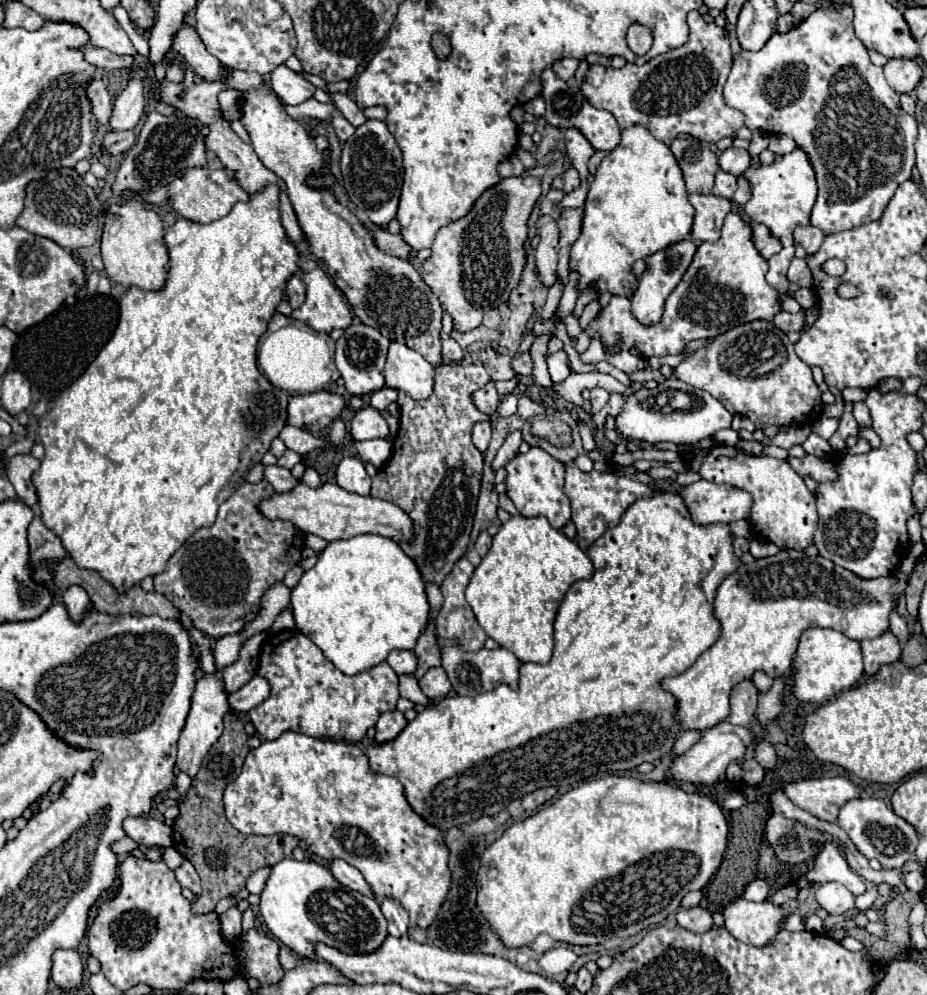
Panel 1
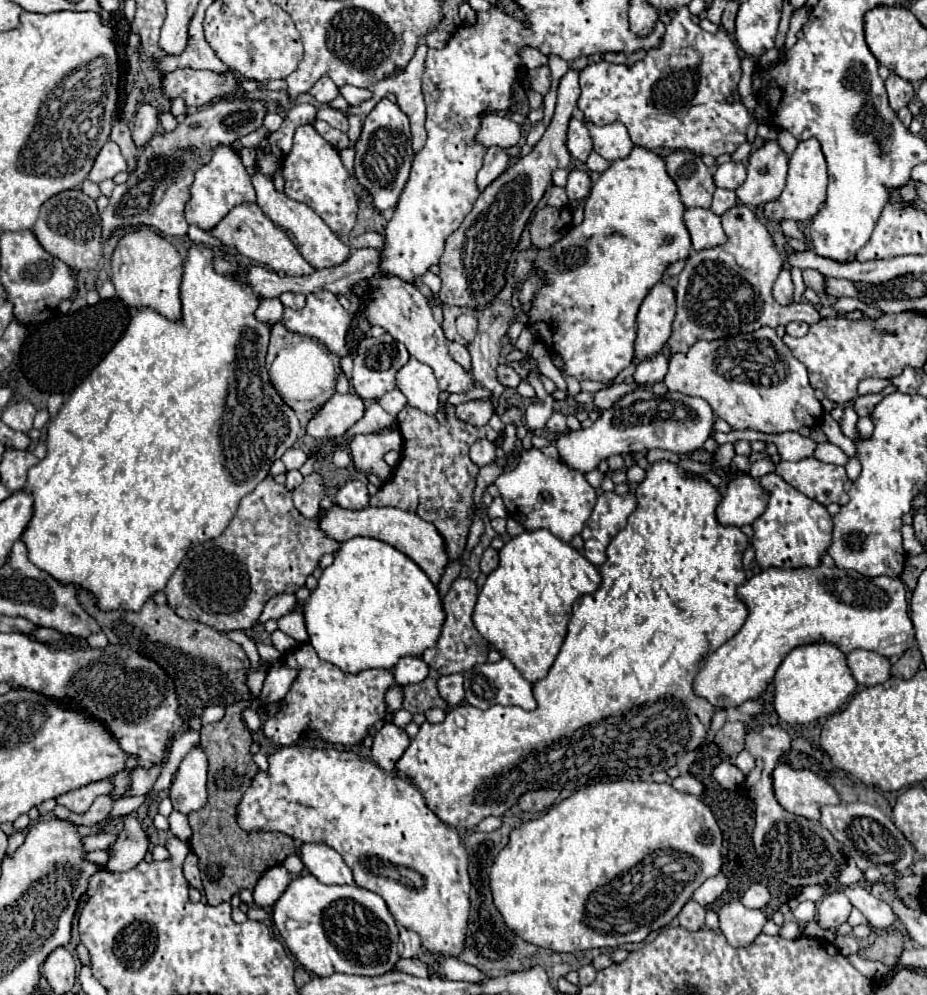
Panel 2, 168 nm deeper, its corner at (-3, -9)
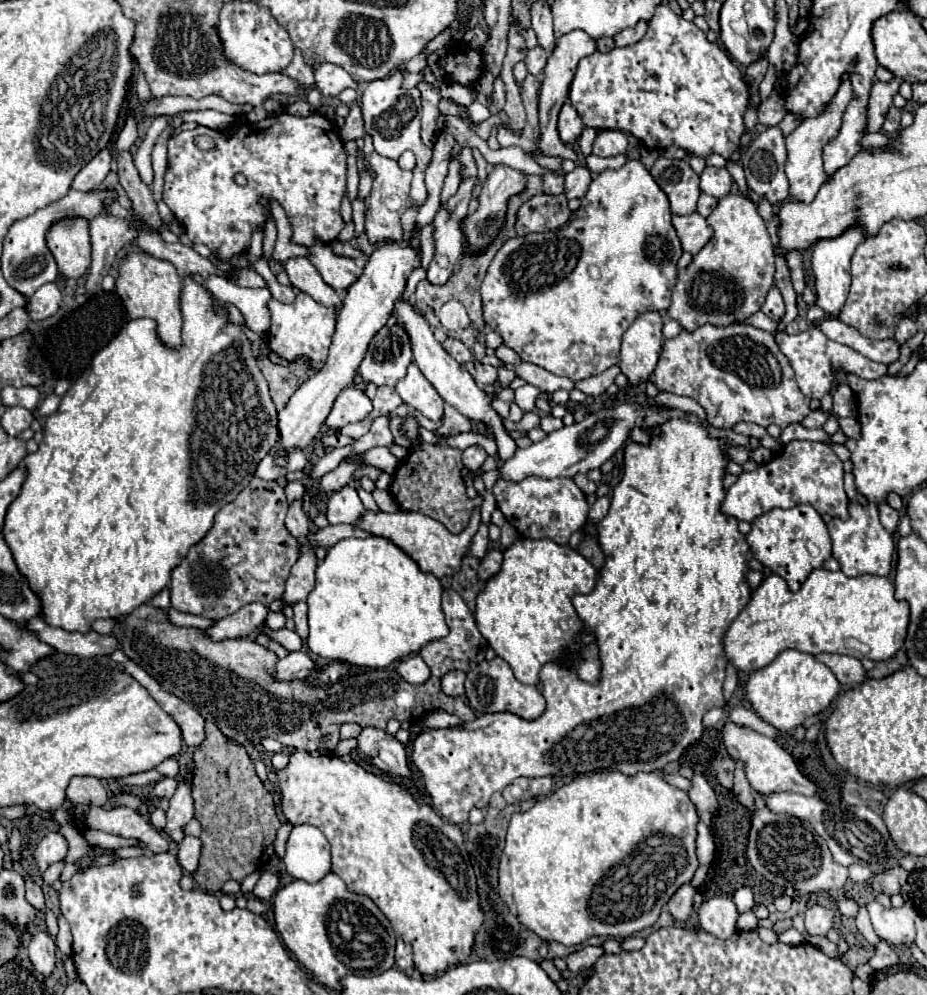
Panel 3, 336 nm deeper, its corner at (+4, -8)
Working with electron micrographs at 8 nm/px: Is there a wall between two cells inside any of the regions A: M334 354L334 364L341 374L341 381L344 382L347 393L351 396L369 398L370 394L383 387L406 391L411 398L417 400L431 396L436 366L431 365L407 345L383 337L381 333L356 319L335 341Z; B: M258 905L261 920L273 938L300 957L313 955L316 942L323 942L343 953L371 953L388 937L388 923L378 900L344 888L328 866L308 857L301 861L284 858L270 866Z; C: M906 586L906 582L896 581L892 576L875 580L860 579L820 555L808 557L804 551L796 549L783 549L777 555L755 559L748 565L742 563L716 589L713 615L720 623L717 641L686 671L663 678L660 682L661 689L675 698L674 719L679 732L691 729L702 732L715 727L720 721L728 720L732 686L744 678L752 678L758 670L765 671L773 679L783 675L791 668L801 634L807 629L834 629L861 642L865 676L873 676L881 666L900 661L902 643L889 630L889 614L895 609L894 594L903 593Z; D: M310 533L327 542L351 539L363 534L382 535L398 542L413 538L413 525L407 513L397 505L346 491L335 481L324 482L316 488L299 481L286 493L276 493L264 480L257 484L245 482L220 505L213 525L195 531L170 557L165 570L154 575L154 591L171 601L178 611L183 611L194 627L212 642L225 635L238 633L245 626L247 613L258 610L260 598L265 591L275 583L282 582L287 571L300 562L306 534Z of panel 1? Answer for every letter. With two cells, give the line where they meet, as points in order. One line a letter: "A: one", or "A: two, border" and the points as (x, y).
A: two, border (390, 340), (382, 369), (386, 386)
B: one
C: two, border (888, 630), (873, 638), (867, 637), (860, 641)
D: two, border (275, 493), (262, 497), (256, 503), (255, 509), (265, 519), (288, 520), (305, 534)

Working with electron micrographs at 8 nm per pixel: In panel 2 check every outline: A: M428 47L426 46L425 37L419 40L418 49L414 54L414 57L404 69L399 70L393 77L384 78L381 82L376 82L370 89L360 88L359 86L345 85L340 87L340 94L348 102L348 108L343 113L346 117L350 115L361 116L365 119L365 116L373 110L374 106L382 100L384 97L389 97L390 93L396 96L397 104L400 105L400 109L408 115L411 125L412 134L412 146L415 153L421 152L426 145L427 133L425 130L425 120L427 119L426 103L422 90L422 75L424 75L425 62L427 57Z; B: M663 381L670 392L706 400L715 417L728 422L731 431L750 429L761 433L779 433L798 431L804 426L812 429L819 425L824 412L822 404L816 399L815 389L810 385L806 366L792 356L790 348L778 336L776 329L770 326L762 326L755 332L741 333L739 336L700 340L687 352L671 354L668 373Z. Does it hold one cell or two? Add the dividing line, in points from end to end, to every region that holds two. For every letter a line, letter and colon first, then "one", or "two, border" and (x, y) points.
A: two, border (371, 89), (372, 95), (370, 97), (360, 103), (349, 105)
B: one

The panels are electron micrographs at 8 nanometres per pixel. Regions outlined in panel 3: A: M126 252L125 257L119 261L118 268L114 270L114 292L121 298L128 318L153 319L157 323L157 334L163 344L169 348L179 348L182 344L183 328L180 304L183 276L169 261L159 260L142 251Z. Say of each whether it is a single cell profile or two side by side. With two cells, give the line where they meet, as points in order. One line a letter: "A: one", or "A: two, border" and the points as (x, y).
A: one

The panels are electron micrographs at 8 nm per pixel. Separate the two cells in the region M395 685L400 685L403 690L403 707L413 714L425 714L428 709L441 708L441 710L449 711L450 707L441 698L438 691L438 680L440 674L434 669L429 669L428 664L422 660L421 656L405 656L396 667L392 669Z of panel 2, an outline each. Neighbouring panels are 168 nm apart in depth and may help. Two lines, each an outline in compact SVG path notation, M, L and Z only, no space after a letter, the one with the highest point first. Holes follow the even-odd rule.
M405 656L392 669L395 685L404 686L422 682L429 674L429 666L421 656Z
M429 669L429 674L422 682L406 684L403 690L403 707L413 714L425 714L428 709L441 708L449 711L450 707L441 698L438 691L440 674L434 669Z

